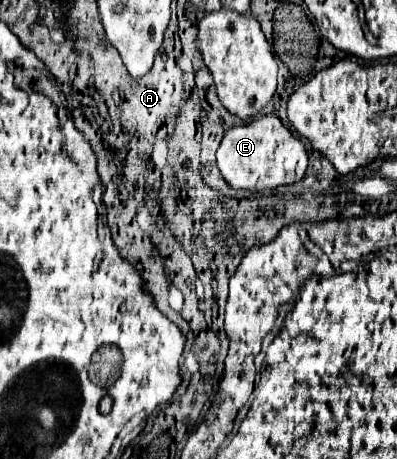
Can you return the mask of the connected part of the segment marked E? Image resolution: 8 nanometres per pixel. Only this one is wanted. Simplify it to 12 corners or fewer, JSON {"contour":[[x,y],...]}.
{"contour":[[277,115],[231,127],[217,167],[233,189],[303,179],[309,157]]}

